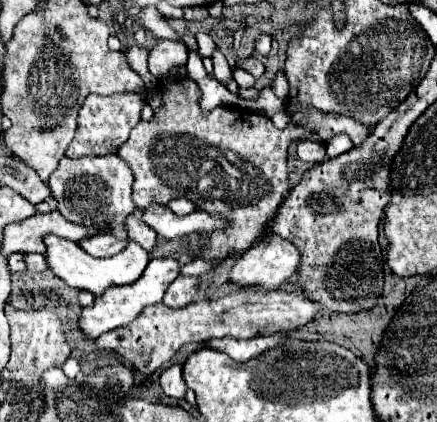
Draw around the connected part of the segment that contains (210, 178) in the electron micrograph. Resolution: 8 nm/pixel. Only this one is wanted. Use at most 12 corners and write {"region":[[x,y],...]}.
{"region":[[194,80],[118,148],[144,210],[188,198],[232,222],[202,258],[248,250],[288,194],[292,140],[368,130],[286,102],[204,114]]}

